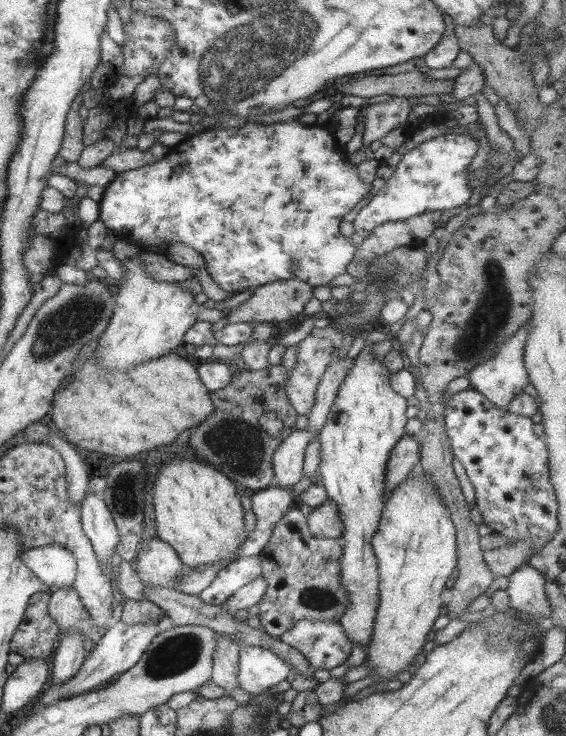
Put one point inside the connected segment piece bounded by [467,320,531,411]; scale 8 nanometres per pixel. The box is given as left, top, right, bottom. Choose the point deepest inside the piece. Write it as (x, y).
(504, 376)

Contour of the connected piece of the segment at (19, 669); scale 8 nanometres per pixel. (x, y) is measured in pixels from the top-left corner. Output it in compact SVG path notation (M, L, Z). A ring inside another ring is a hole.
M25 658L6 679L1 709L8 713L24 708L40 694L48 676L50 670L44 659Z

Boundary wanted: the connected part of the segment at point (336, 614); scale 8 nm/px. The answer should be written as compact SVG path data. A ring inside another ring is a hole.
M301 508L290 510L278 521L272 528L269 545L259 554L261 574L266 581L266 589L258 603L260 628L279 638L299 620L338 620L344 614L349 600L342 589L340 575L342 545L339 540L314 537Z

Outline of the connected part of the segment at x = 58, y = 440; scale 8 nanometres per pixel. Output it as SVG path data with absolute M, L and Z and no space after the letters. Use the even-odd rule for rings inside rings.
M61 433L43 438L40 443L50 445L58 454L61 454L66 465L68 498L72 503L81 503L87 494L91 474L87 474L89 468L76 451L76 446L67 440L63 440Z

